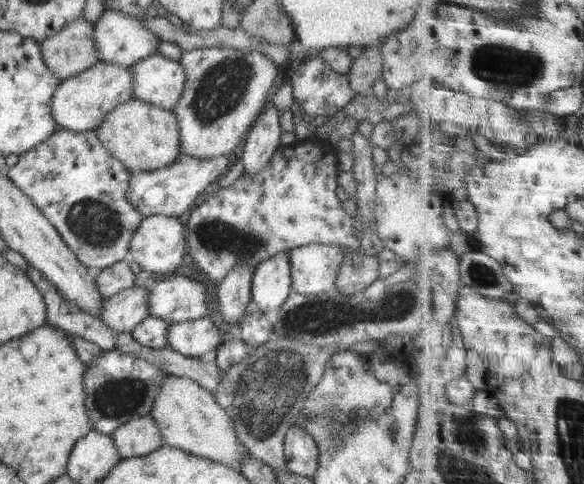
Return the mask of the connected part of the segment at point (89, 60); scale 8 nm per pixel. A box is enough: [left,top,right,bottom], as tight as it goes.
[39,17,100,80]

